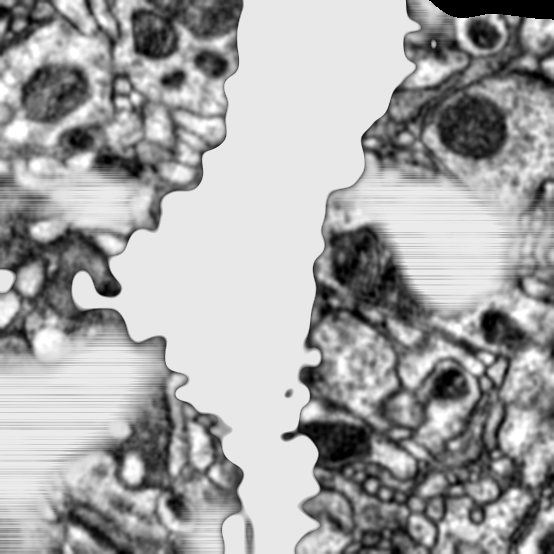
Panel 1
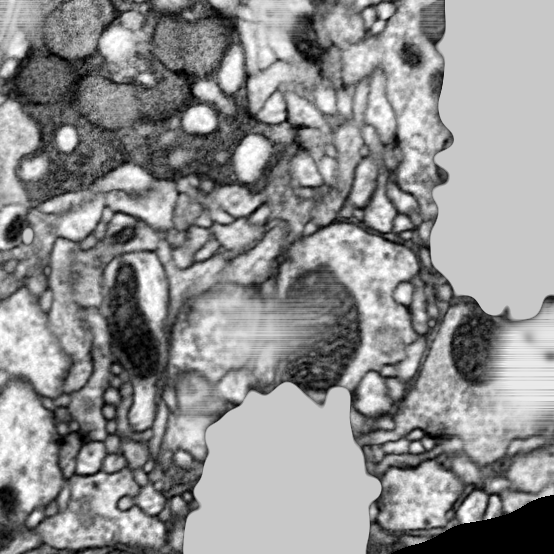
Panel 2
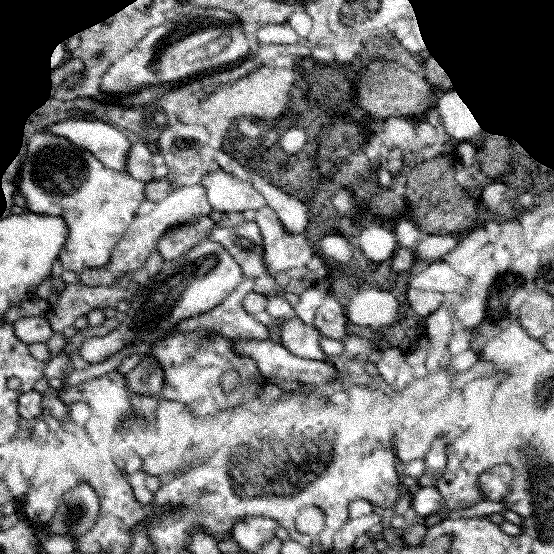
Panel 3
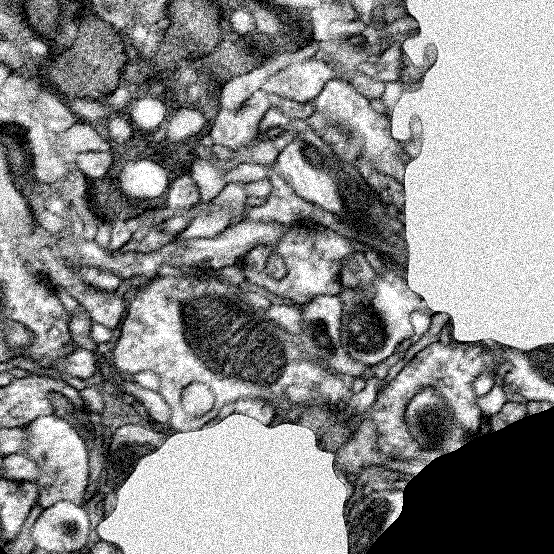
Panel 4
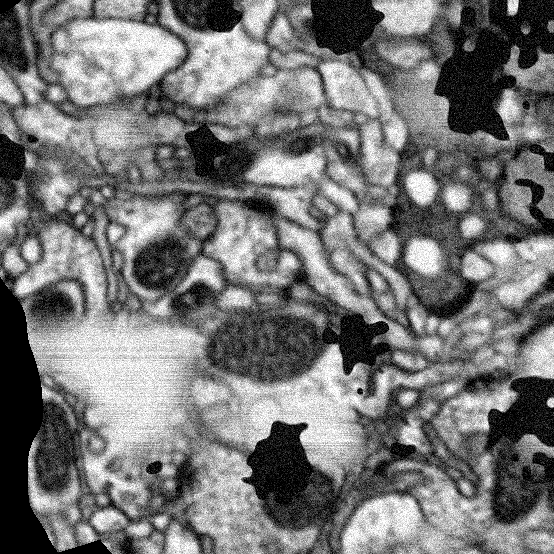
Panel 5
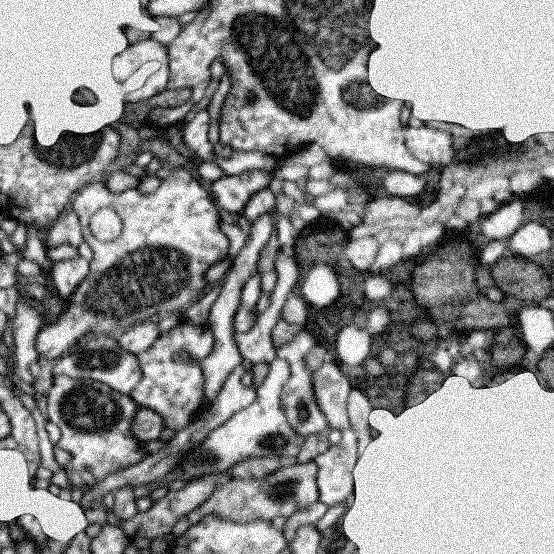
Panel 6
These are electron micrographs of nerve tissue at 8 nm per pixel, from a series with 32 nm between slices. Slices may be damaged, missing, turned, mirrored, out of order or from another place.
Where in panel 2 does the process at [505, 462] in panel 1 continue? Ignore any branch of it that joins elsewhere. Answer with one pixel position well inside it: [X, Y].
[177, 506]

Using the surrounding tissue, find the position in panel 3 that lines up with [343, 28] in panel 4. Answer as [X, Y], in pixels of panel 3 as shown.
[193, 133]

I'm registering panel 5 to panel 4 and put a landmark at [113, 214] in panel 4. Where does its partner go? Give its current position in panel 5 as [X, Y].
[434, 301]

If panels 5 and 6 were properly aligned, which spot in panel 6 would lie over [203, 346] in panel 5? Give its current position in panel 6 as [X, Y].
[85, 314]

